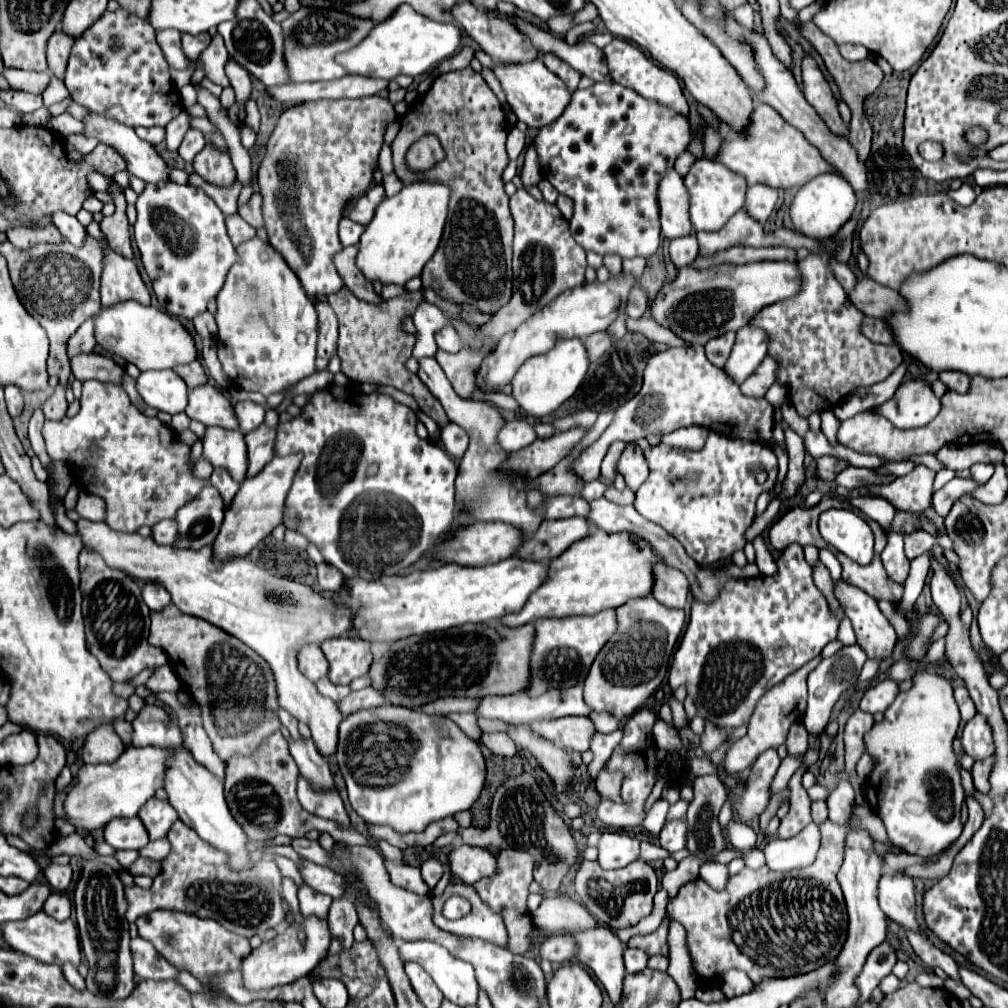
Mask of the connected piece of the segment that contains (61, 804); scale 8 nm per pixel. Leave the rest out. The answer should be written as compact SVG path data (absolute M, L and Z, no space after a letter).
M126 748L122 756L112 764L84 764L72 782L56 792L54 796L54 818L70 822L76 830L94 832L108 824L112 818L132 818L162 788L164 778L164 760L168 758L166 750L160 748Z

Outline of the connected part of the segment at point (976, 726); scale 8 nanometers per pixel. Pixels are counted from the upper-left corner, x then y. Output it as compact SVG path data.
M974 716L962 734L962 746L968 756L974 760L984 760L994 754L994 744L992 744L992 730L988 728L988 720L984 716Z

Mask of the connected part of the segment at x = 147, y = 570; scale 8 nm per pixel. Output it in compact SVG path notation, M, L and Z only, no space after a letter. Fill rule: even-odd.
M78 520L76 532L82 544L88 550L98 552L110 568L128 572L136 580L152 580L164 586L172 594L174 606L178 606L182 612L210 620L268 660L276 676L280 706L296 720L308 724L312 742L324 758L334 756L338 744L338 724L344 716L334 700L320 696L314 682L300 674L296 654L304 644L320 644L328 638L346 636L354 618L348 608L336 606L334 602L318 596L310 586L268 574L266 568L252 564L248 558L214 564L210 558L210 548L186 550L176 546L160 546L152 538L142 538L140 534L114 532L104 522Z

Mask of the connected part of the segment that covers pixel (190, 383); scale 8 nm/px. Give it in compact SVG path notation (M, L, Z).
M198 360L192 362L192 364L186 364L186 366L176 366L174 372L186 382L188 388L196 388L196 386L208 382L208 376L204 372L204 366Z

